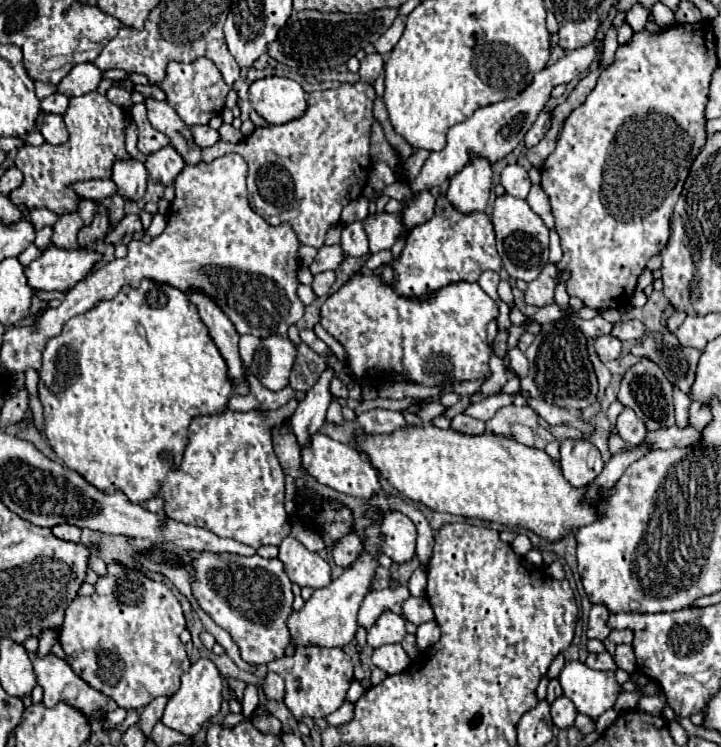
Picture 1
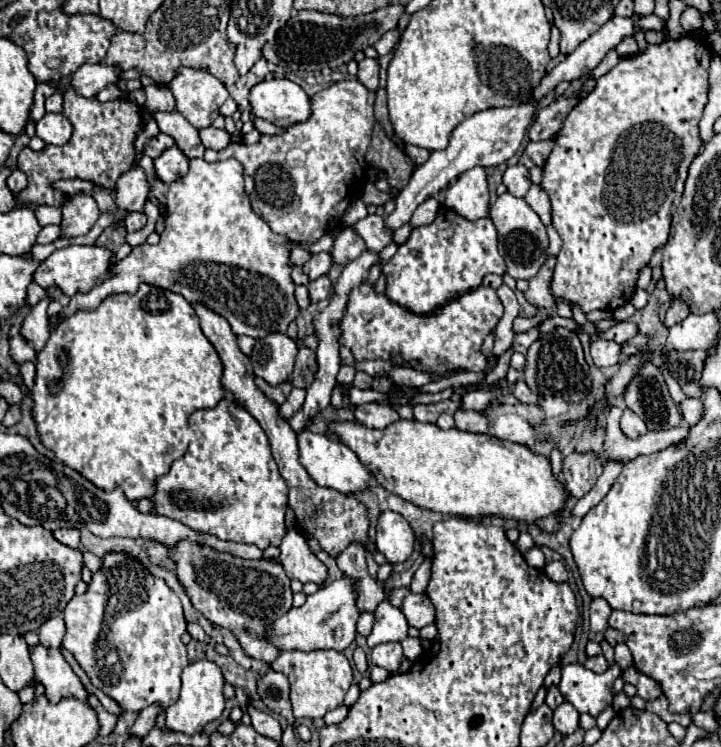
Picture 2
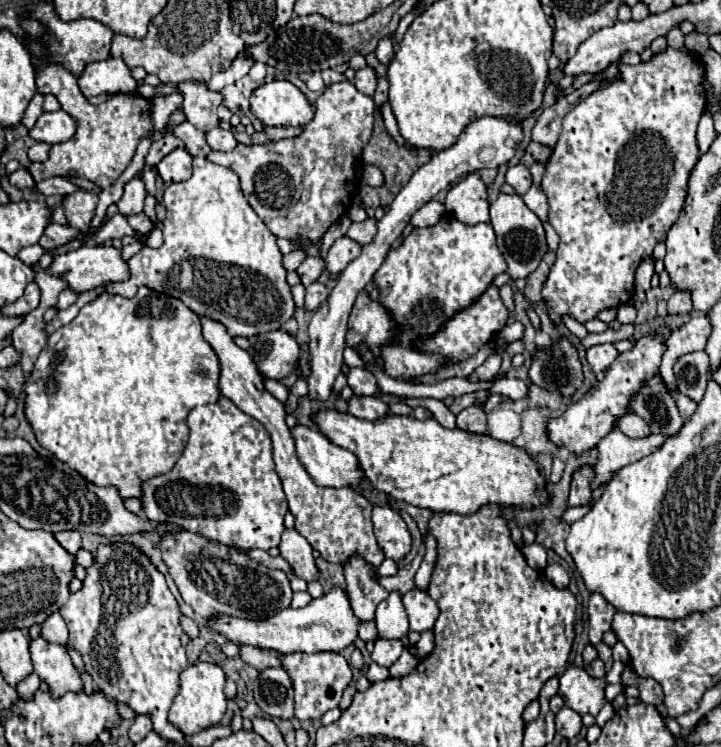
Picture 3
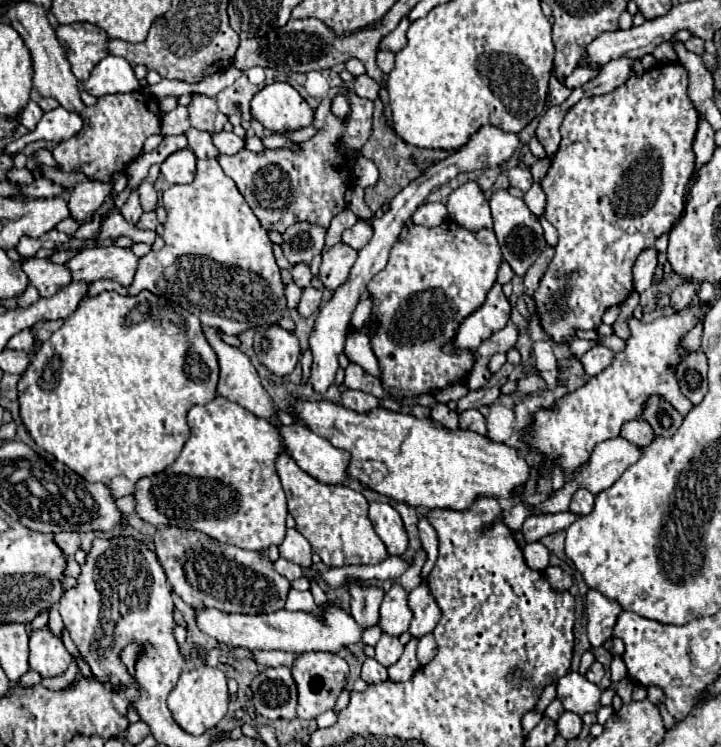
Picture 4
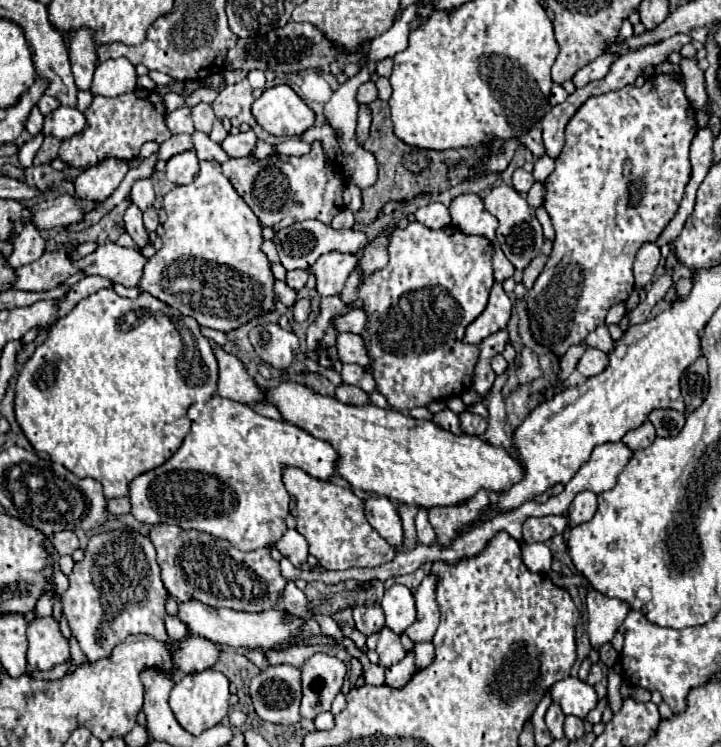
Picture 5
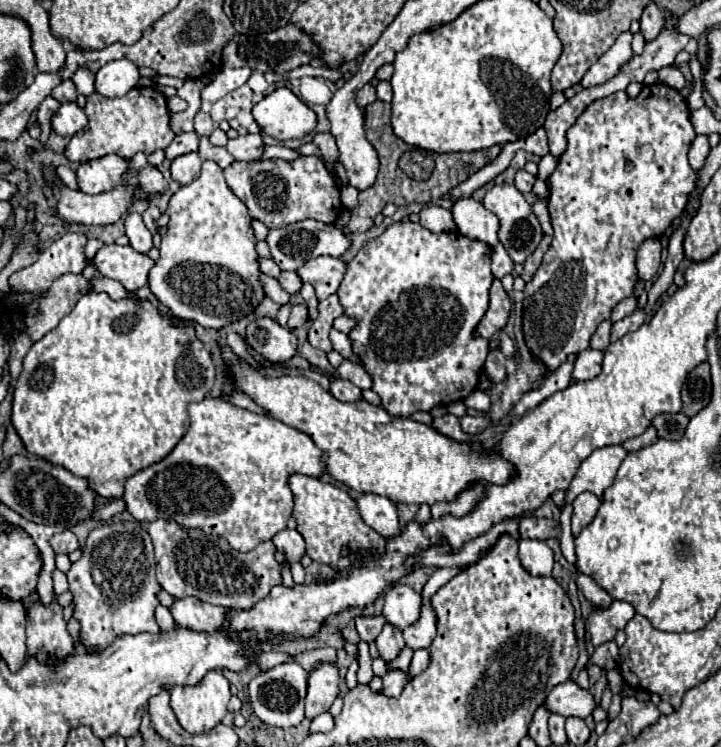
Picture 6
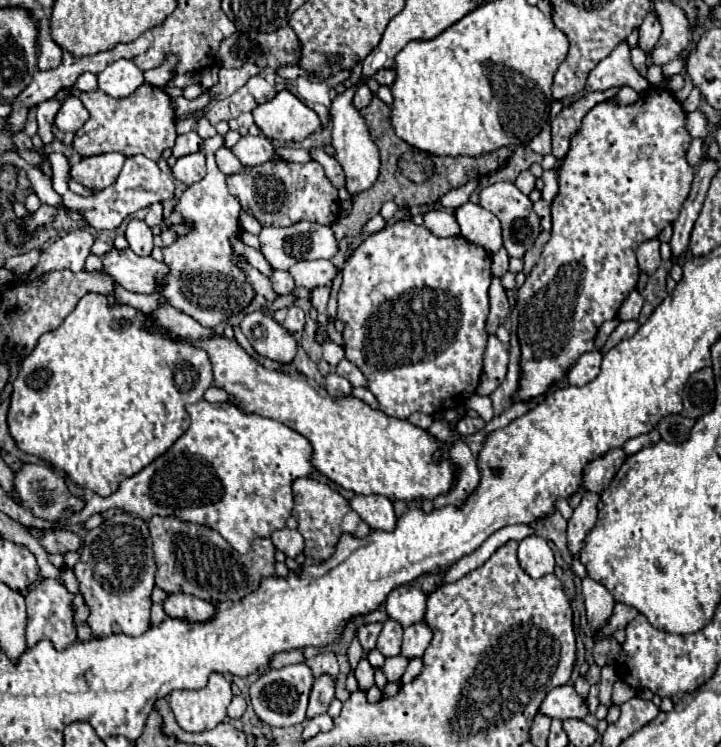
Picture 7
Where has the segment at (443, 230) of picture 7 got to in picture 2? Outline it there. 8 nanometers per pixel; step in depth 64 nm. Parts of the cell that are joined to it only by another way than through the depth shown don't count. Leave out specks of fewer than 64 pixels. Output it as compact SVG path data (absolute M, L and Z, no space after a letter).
M434 198L424 200L424 202L414 210L414 214L412 214L412 218L410 218L408 224L410 224L412 228L416 228L416 226L424 226L424 224L430 224L430 222L436 218L438 208L440 208L440 204L438 204Z

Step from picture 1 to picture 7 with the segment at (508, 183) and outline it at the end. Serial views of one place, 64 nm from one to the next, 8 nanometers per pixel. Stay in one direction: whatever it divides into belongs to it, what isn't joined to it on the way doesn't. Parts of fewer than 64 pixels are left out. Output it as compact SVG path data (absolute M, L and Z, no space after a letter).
M524 170L524 172L520 172L518 174L518 178L516 178L516 186L518 186L518 190L522 192L522 194L530 194L532 190L534 190L534 182L536 182L536 178L528 172L528 170Z

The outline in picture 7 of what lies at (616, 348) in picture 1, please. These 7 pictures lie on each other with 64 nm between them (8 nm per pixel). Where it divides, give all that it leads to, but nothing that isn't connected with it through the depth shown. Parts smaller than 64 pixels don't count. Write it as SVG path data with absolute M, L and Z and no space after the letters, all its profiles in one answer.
M592 350L592 352L582 354L578 358L578 362L570 368L568 382L574 386L584 386L584 384L592 382L600 374L600 362L602 362L600 350Z

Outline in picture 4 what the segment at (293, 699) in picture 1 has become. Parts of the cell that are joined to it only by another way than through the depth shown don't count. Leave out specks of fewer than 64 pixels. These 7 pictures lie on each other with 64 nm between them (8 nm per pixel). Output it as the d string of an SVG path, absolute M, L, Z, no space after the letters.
M306 652L300 654L292 664L292 678L298 686L298 718L310 720L322 712L334 708L340 692L346 686L348 662L332 652Z

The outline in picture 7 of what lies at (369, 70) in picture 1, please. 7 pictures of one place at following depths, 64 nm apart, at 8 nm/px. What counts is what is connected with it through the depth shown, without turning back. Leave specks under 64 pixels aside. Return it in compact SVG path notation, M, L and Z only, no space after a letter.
M364 84L364 86L360 86L358 90L356 90L356 96L354 96L354 106L358 108L358 110L362 110L362 108L366 108L368 104L370 104L370 100L372 100L372 92L370 92L370 88Z

